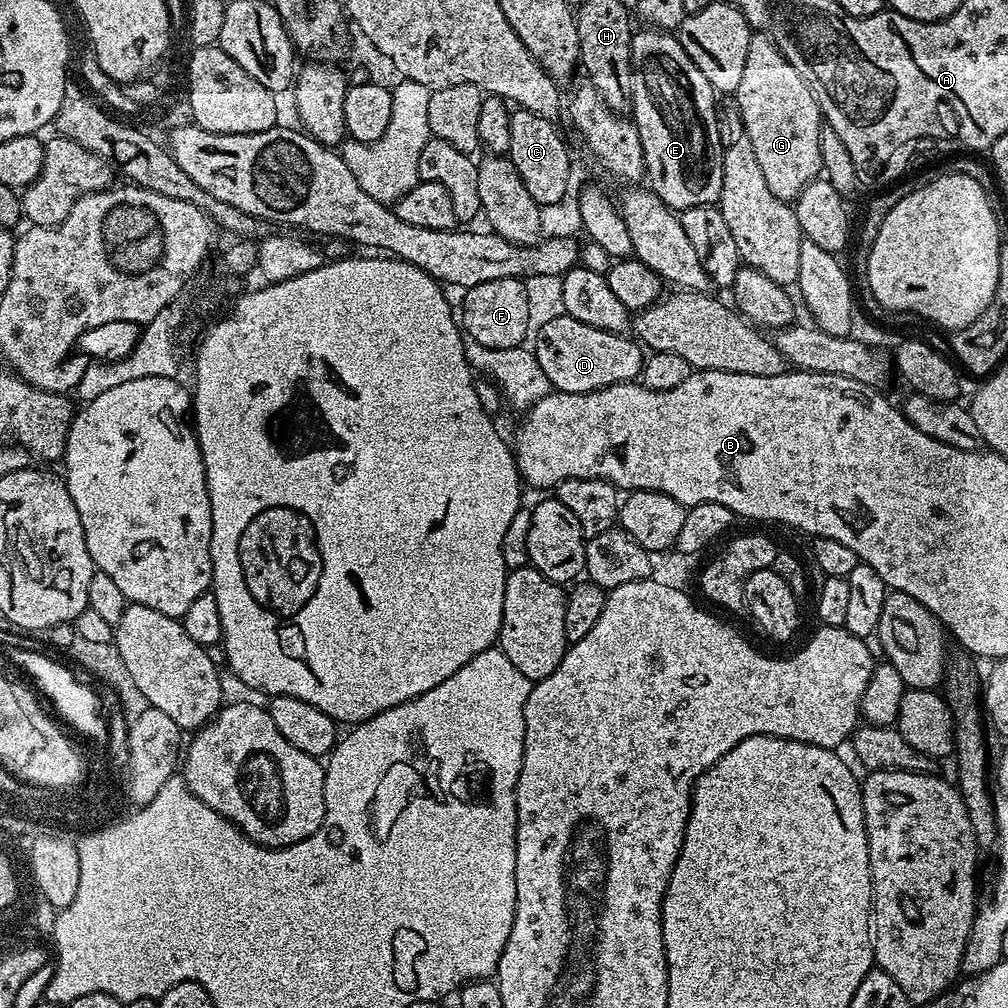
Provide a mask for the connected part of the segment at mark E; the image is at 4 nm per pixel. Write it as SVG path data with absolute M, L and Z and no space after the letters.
M644 26L641 29L641 32L639 29L633 31L632 34L632 107L630 116L638 130L638 138L642 142L647 183L652 191L656 193L656 196L662 198L664 205L673 210L683 210L694 206L702 206L703 204L715 205L722 194L722 158L726 147L725 141L723 139L720 141L720 120L716 117L718 93L715 88L710 86L710 82L706 82L702 70L698 70L698 66L694 66L694 62L686 54L686 50L682 50L679 35L651 26Z

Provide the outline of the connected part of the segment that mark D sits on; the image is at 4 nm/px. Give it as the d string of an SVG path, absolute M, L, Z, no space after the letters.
M559 315L541 326L534 344L538 363L555 391L587 394L606 386L627 384L641 375L646 356L631 335L598 330L598 326L586 326L586 322L578 322L573 316Z

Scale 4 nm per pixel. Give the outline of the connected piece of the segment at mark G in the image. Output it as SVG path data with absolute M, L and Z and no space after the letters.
M753 31L750 38L750 50L746 54L746 66L742 69L742 82L738 82L734 93L736 108L740 111L740 120L744 123L743 135L750 138L750 146L754 146L754 155L758 158L758 166L762 166L762 175L770 185L770 190L778 198L789 202L795 201L810 181L821 175L822 154L820 153L820 129L822 117L820 107L802 74L790 66L776 44L765 32Z

